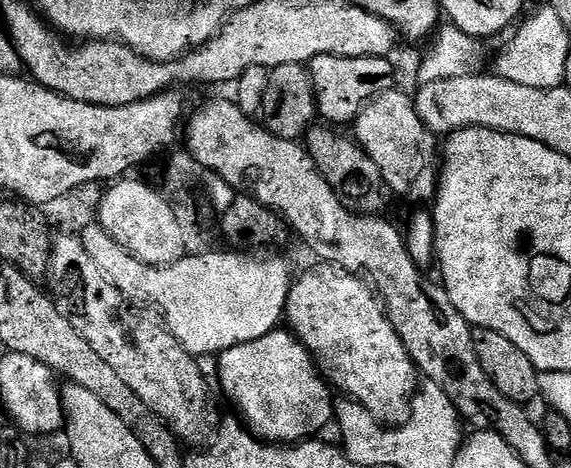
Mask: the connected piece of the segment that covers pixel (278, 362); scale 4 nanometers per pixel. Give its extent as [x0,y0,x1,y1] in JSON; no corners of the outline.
[218,329,334,445]

